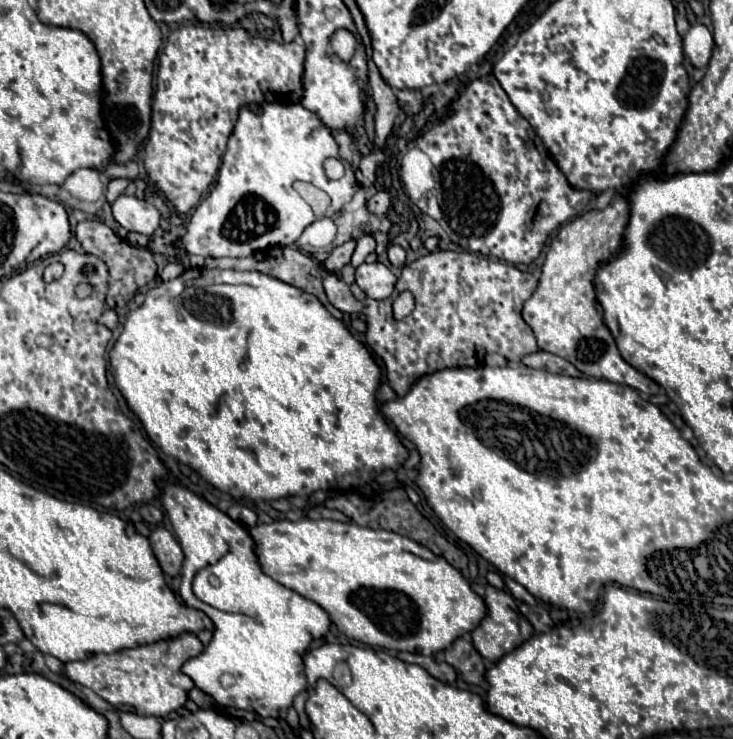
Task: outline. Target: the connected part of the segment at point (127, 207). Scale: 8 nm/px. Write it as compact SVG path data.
M119 195L113 203L111 203L111 211L115 221L127 229L127 231L137 231L143 235L153 235L155 229L159 227L159 211L137 197L131 195Z

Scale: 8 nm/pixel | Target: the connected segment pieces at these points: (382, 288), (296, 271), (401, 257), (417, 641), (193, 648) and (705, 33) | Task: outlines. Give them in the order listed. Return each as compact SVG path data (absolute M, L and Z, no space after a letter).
M363 263L355 269L355 281L365 291L367 297L387 299L393 293L397 277L383 263L373 263L373 265Z
M281 247L279 257L265 257L265 259L261 259L261 261L257 261L255 257L245 257L245 259L205 259L205 267L209 267L209 269L217 267L217 269L235 269L235 271L259 271L259 273L265 273L265 275L269 275L269 277L275 277L275 279L279 279L279 281L283 281L283 283L289 283L289 285L293 285L293 287L299 287L299 289L303 289L303 291L315 295L315 297L329 309L329 313L331 313L335 319L343 319L343 313L337 311L335 307L331 307L329 301L327 301L327 297L325 297L325 293L323 293L323 285L321 285L323 277L321 277L321 273L319 273L317 265L313 263L311 257L303 255L303 253L297 251L297 249Z
M395 243L387 245L387 255L389 255L391 265L395 265L395 267L403 267L405 265L405 249L401 245L395 245Z
M283 519L273 523L257 523L253 529L249 529L249 535L255 541L255 555L265 575L321 605L341 633L371 647L433 655L445 651L461 633L473 631L477 621L481 621L485 615L485 603L477 593L471 591L469 583L457 569L453 569L443 557L429 555L429 551L425 551L421 545L417 545L415 551L415 543L411 539L405 539L393 531L369 529L331 519Z
M181 633L171 639L163 639L151 645L139 645L133 649L121 649L111 655L97 653L85 661L63 663L63 675L83 687L93 689L113 707L133 707L135 713L147 717L163 717L187 701L187 691L193 681L181 673L181 665L203 651L201 641L193 633Z
M695 23L683 37L683 51L685 51L687 59L691 61L691 65L697 69L707 67L713 47L715 47L715 43L713 43L711 31L701 23Z

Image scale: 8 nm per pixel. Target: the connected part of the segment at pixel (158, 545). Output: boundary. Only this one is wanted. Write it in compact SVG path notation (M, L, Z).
M157 527L149 535L149 543L153 547L153 553L155 553L163 573L169 577L177 577L181 571L181 565L183 565L183 557L185 557L177 539L165 527Z

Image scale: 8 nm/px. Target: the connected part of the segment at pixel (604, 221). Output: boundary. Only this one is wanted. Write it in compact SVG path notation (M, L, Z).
M615 197L605 211L591 211L563 225L549 245L537 289L523 303L523 321L533 329L537 347L541 351L549 351L567 359L585 377L629 385L641 393L655 395L659 385L623 361L609 329L601 319L599 307L595 307L597 299L593 277L597 265L611 259L611 255L617 251L627 221L629 203L625 197Z

